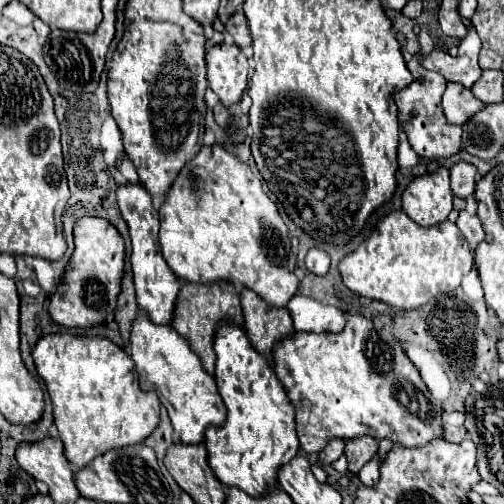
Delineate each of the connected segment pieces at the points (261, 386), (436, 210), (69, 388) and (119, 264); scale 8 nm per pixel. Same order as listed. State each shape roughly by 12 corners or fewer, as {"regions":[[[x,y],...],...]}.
{"regions":[[[219,326],[221,484],[263,496],[299,452],[295,404],[241,326]],[[449,170],[413,178],[403,210],[421,226],[453,210]],[[109,338],[31,354],[75,470],[157,428],[157,394]],[[79,218],[51,318],[103,324],[117,306],[125,242],[105,218]]]}

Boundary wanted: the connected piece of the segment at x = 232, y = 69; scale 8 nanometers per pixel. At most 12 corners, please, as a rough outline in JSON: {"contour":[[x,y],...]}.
{"contour":[[235,44],[207,52],[209,88],[225,106],[247,88],[249,60]]}

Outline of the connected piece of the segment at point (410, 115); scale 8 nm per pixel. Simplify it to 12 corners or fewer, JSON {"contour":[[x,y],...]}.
{"contour":[[407,66],[413,82],[395,92],[399,122],[423,158],[461,150],[461,126],[441,110],[447,80]]}

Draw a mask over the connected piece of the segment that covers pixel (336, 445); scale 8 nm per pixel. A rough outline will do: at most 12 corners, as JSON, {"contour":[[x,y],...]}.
{"contour":[[333,438],[319,452],[323,466],[333,464],[343,454],[343,440]]}

